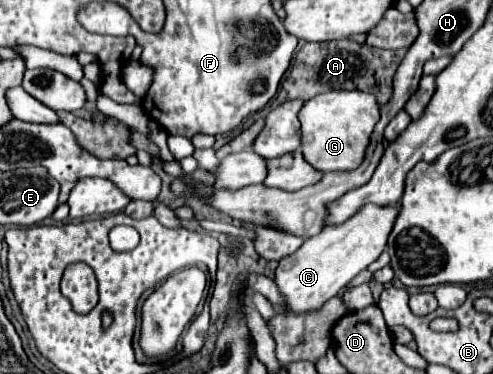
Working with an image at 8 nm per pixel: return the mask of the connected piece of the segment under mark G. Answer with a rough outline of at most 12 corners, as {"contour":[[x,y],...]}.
{"contour":[[329,91],[299,111],[301,153],[321,173],[355,171],[379,105]]}

